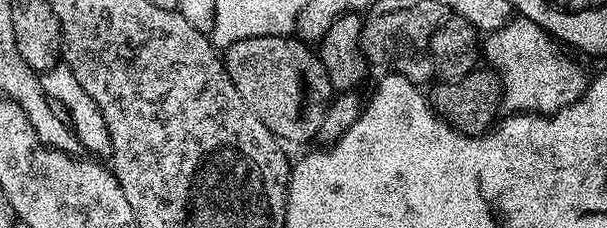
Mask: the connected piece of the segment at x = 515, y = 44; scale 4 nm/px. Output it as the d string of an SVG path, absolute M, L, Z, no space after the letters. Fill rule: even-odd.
M511 17L504 28L489 31L484 38L484 58L502 81L502 101L510 112L554 115L580 100L586 92L588 74L561 54L559 43L532 20Z

